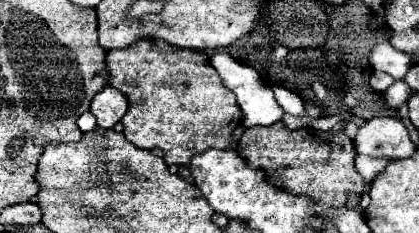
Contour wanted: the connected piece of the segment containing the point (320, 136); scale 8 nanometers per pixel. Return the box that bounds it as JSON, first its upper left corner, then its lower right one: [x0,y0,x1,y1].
[239,122,363,212]

